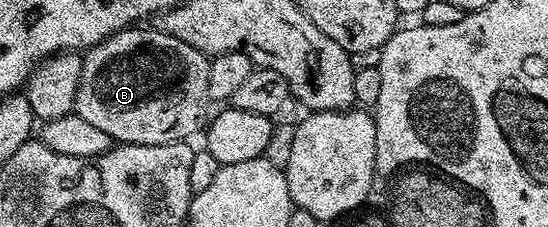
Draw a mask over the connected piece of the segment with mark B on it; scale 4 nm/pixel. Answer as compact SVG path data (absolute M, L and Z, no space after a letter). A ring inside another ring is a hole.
M131 28L121 30L112 36L108 36L100 44L91 46L89 50L82 54L82 71L80 72L80 84L76 88L76 100L74 101L74 113L80 116L80 120L88 120L95 128L100 128L100 132L108 132L111 140L118 144L129 144L139 146L140 144L172 144L173 142L185 142L193 139L193 134L203 129L207 121L208 113L206 109L212 106L208 96L208 68L210 58L201 54L192 44L176 40L176 36L168 36L160 28L154 30L138 30L142 28Z

